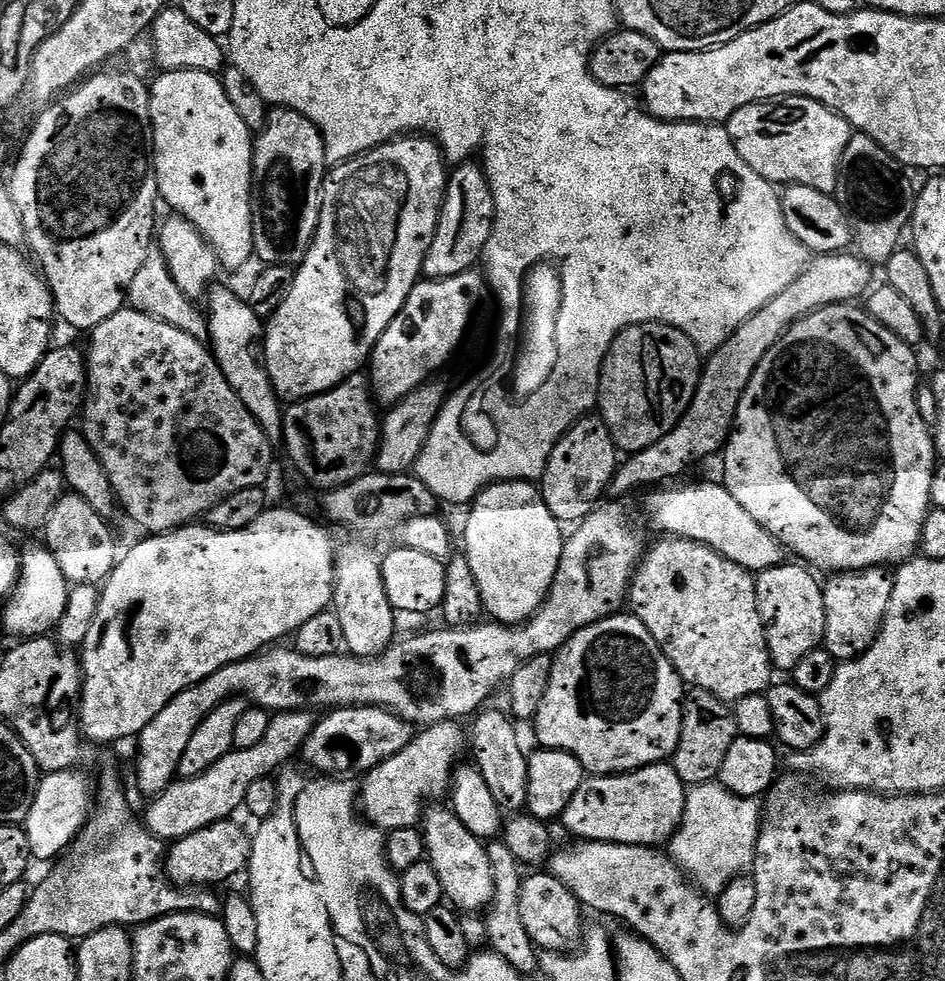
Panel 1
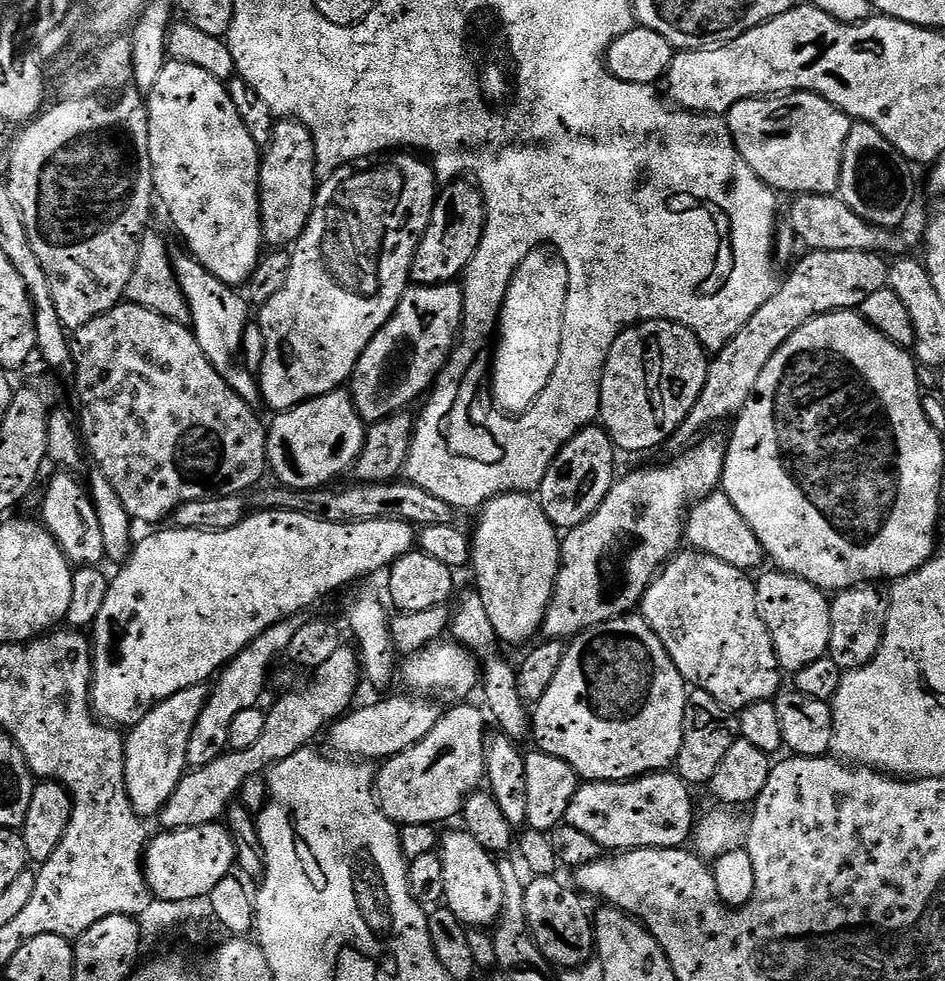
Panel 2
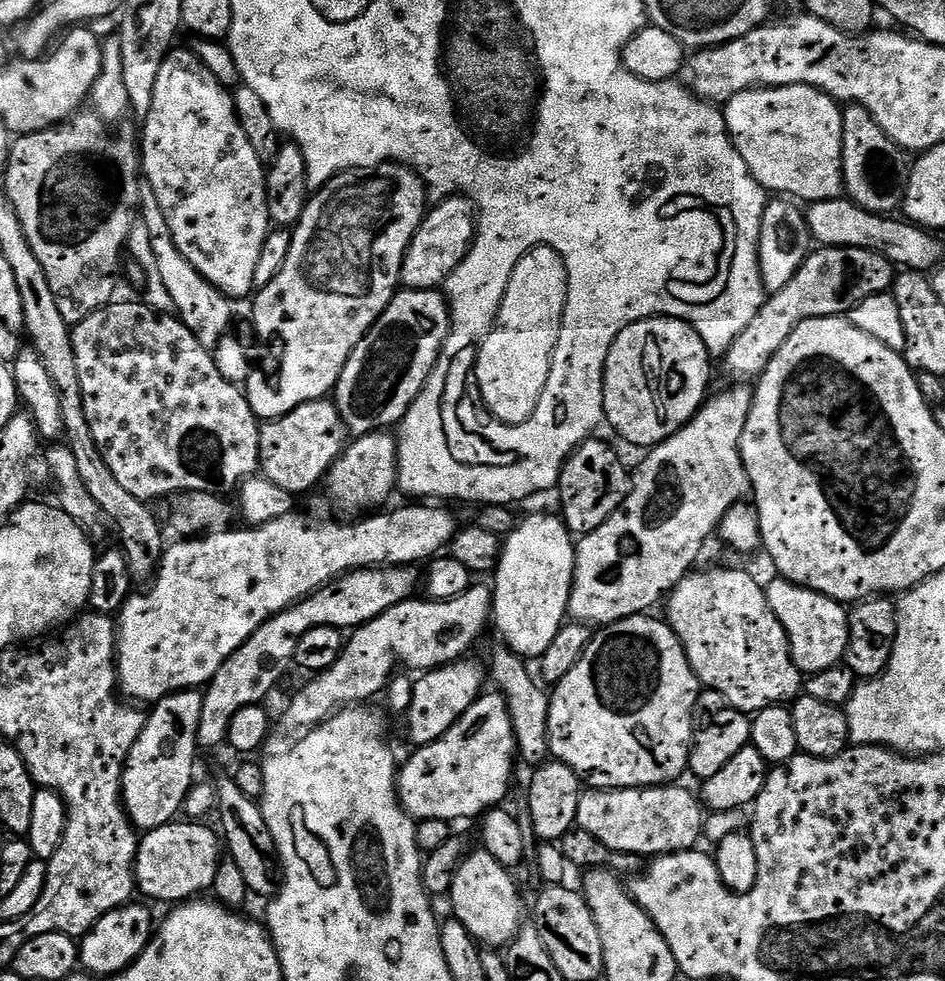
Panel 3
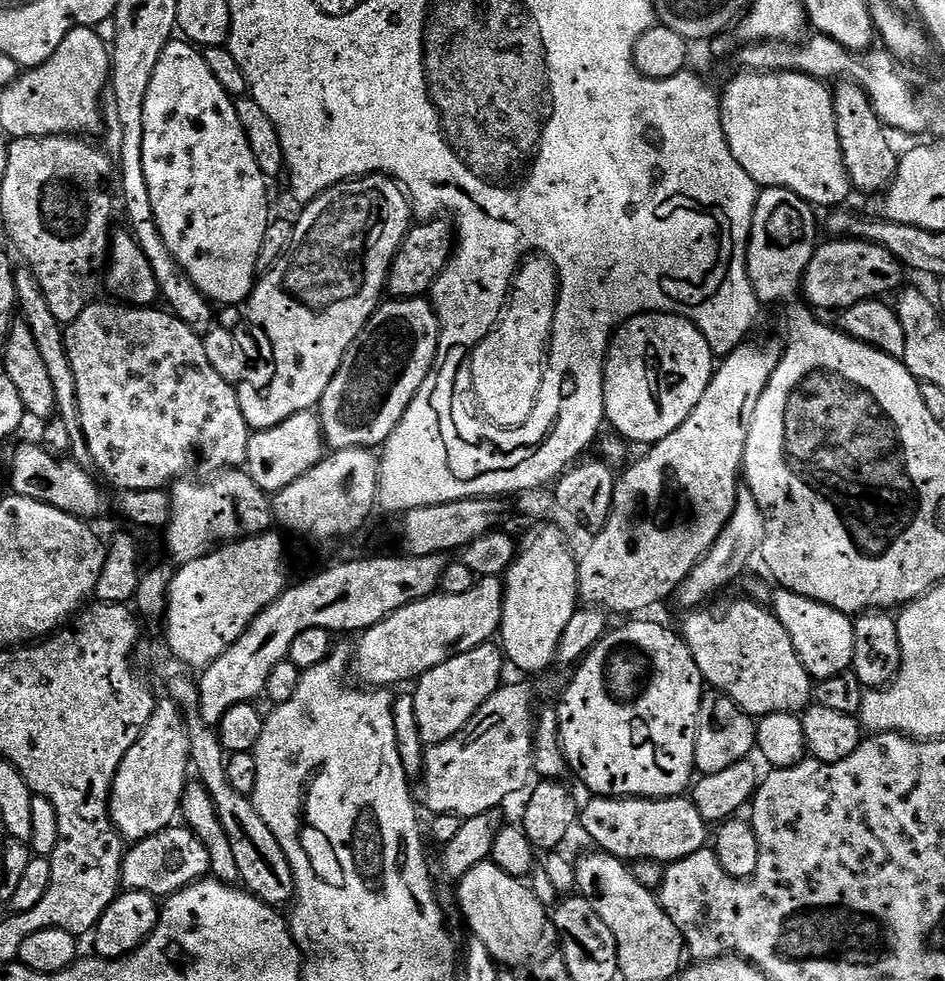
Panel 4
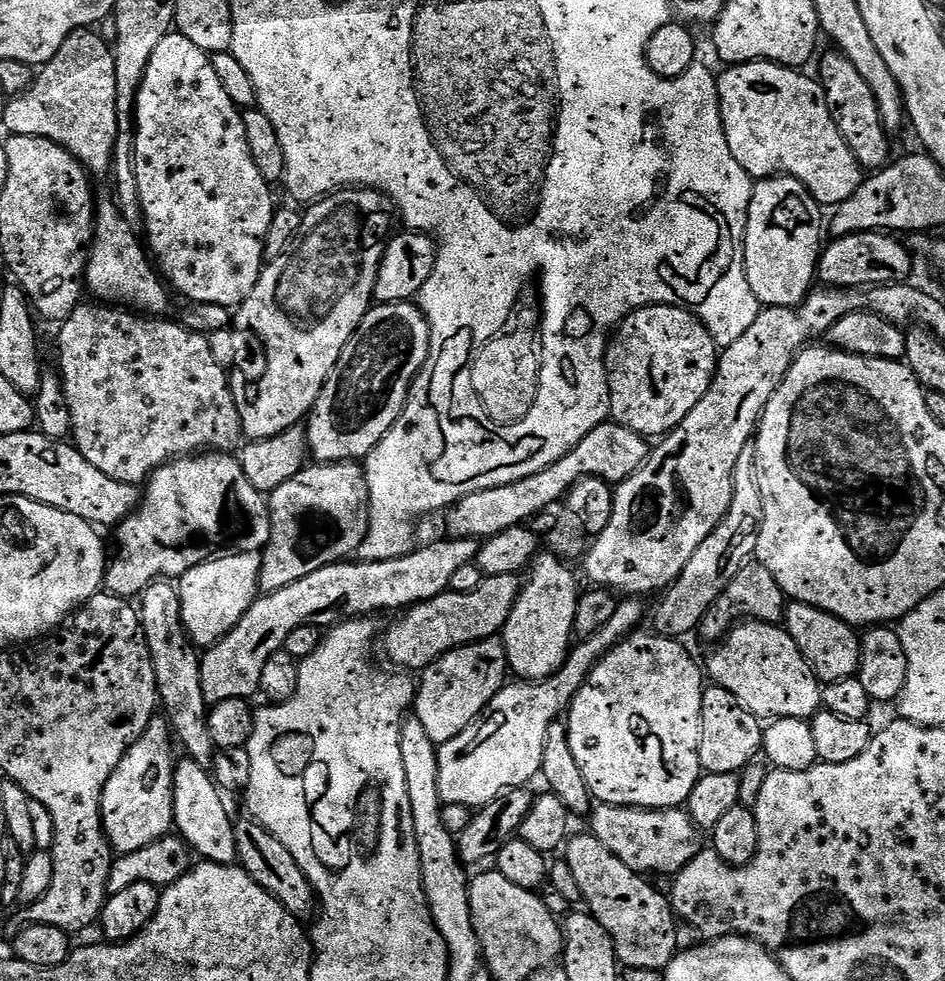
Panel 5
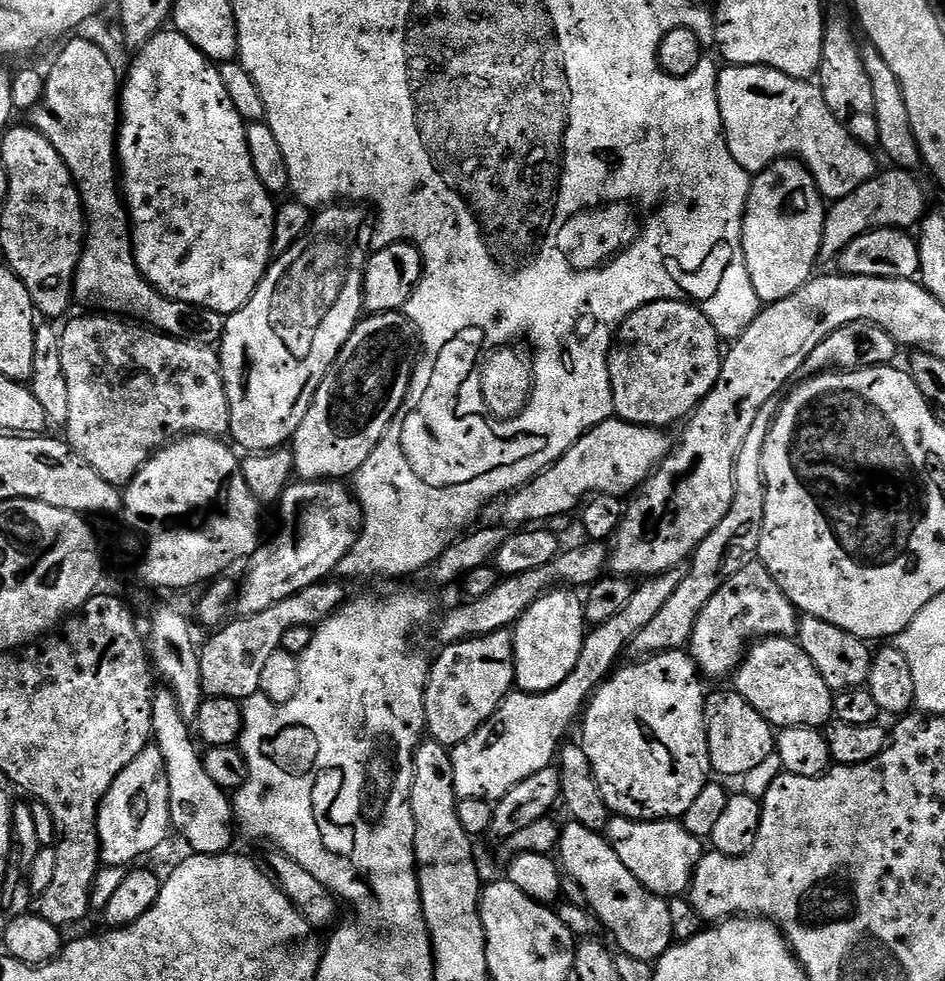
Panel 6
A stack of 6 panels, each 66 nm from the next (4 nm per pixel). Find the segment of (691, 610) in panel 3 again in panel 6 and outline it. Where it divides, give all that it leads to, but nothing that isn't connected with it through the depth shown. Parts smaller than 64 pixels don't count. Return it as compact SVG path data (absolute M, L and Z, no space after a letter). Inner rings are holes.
M766 636L749 647L744 661L734 673L734 691L773 729L803 728L823 729L833 719L832 702L834 693L830 686L822 679L822 674L810 662L806 650L795 639L787 636Z

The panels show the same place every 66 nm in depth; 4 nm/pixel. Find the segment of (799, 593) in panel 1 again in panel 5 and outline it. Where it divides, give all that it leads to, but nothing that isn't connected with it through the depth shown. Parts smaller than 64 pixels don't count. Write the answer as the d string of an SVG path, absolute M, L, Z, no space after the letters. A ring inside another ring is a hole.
M789 603L784 609L783 627L788 629L790 638L798 642L798 650L820 679L821 685L842 682L860 671L860 636L853 625L834 618L809 604Z

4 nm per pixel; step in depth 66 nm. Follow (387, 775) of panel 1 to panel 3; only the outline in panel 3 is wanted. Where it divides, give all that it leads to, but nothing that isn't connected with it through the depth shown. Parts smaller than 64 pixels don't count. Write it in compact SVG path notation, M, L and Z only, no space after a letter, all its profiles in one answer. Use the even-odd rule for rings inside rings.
M499 694L481 695L475 700L456 722L438 738L429 744L421 744L416 753L408 761L401 763L396 777L396 794L404 811L419 822L438 818L455 822L468 820L471 816L481 817L489 808L495 808L508 792L508 783L512 780L512 763L517 763L516 739L514 726L510 722L508 708L504 705L504 697Z

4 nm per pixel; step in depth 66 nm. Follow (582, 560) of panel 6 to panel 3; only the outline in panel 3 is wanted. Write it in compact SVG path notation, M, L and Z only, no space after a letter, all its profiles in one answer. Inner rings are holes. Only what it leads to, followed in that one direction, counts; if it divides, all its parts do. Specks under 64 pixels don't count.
M473 583L458 598L449 600L429 600L427 598L413 598L403 600L398 606L390 606L378 618L374 618L369 624L361 624L345 639L344 649L340 651L340 657L325 672L313 675L312 680L301 692L292 696L288 709L284 712L284 724L288 728L300 728L299 730L311 730L317 724L322 724L335 716L341 708L360 706L371 696L376 696L385 691L386 681L393 675L392 667L396 663L405 664L408 668L420 668L419 670L431 670L443 668L445 664L451 664L453 660L461 659L464 652L484 632L484 627L489 627L492 620L492 590L487 583Z

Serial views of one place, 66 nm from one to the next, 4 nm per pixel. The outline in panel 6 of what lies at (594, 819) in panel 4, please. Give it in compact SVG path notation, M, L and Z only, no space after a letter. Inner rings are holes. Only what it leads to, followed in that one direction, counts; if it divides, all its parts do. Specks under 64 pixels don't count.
M613 815L608 821L606 839L614 854L622 858L622 866L642 882L644 889L665 898L683 897L687 893L698 862L706 851L705 841L690 834L680 820L631 820Z

